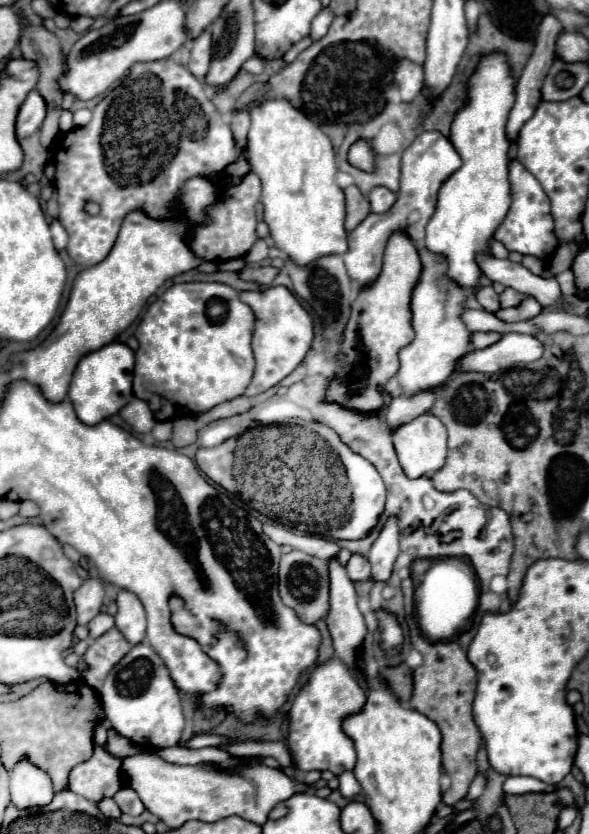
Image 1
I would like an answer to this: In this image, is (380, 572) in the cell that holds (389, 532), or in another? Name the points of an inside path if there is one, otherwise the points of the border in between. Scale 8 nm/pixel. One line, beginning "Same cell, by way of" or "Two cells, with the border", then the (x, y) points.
Same cell, by way of (382, 570)

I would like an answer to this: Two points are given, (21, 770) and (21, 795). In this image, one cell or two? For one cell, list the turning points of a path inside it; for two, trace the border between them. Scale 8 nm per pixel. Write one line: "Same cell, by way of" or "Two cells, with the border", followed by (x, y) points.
Same cell, by way of (19, 783)

